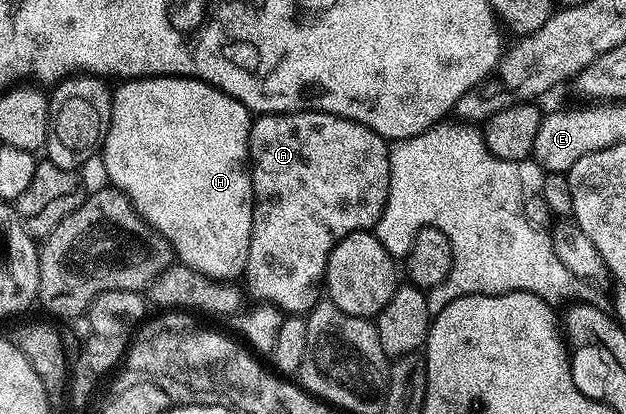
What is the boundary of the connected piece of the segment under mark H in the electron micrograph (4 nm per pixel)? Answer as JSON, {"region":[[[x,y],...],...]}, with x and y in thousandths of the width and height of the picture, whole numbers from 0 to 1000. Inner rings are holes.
{"region":[[[219,186],[203,191],[177,239],[177,287],[161,343],[171,435],[209,486],[209,500],[262,572],[278,618],[310,659],[369,679],[395,645],[404,548],[407,464],[398,415],[404,275],[364,225],[310,186]]]}

